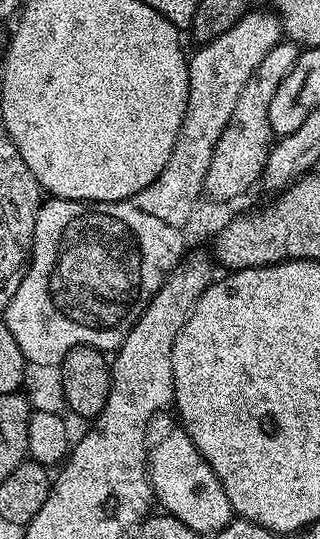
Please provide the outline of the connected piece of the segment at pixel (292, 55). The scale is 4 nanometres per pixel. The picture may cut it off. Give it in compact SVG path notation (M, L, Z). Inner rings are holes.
M281 42L258 62L258 70L246 82L242 94L238 98L238 104L232 114L210 162L210 168L204 179L203 191L211 199L226 200L234 195L242 195L249 191L251 184L254 185L261 179L264 163L267 162L269 149L274 143L274 133L270 126L270 101L278 86L282 86L282 78L294 70L298 62L301 49L291 42Z

